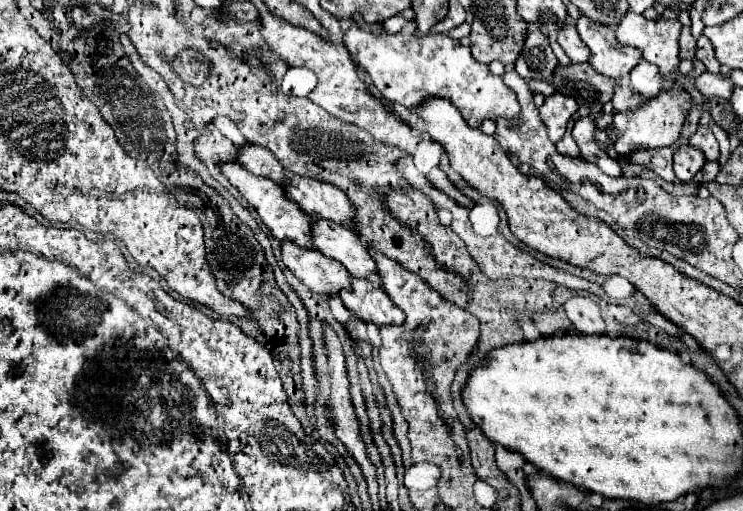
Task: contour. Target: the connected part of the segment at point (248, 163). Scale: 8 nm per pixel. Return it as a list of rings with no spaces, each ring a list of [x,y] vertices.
[[[248,142],[248,144],[238,146],[236,162],[240,162],[248,172],[252,172],[256,176],[266,176],[266,178],[274,180],[276,184],[282,184],[282,180],[286,180],[286,176],[282,172],[282,166],[272,156],[272,152],[258,146],[258,144]]]

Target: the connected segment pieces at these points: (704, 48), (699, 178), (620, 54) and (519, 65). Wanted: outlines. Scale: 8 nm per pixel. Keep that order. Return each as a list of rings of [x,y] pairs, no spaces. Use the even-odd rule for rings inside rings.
[[[700,36],[698,42],[696,42],[696,60],[700,60],[708,72],[714,72],[718,74],[720,72],[720,64],[718,60],[714,58],[714,50],[712,50],[712,44],[710,40],[706,40],[706,36]]]
[[[706,162],[704,166],[702,166],[702,170],[696,174],[696,184],[706,184],[706,182],[710,182],[710,180],[714,180],[716,178],[716,174],[718,174],[718,170],[720,170],[720,166],[718,166],[718,162]]]
[[[580,16],[576,22],[578,34],[582,42],[590,50],[588,64],[602,76],[608,76],[612,80],[626,78],[630,70],[640,62],[638,52],[630,46],[618,44],[614,32],[608,26],[596,24],[594,20]]]
[[[530,30],[526,34],[524,48],[514,64],[514,70],[524,78],[536,78],[536,80],[548,80],[550,72],[554,72],[558,60],[550,48],[550,42],[546,34],[538,30]]]

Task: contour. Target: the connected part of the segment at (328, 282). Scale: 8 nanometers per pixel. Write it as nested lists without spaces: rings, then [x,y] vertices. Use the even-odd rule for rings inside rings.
[[[292,240],[282,242],[282,262],[316,294],[328,296],[338,294],[342,288],[350,288],[350,274],[342,264],[326,258],[318,250],[302,248]]]

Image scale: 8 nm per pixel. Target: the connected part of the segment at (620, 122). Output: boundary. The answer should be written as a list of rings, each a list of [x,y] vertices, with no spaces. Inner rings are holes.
[[[672,88],[668,92],[660,92],[660,96],[656,96],[650,104],[646,104],[646,108],[638,108],[638,112],[614,114],[610,134],[616,136],[614,148],[620,154],[620,158],[630,156],[630,152],[638,148],[656,150],[664,146],[674,146],[680,138],[680,130],[686,118],[686,110],[690,108],[690,102],[692,98],[686,92],[682,92],[682,88]]]

